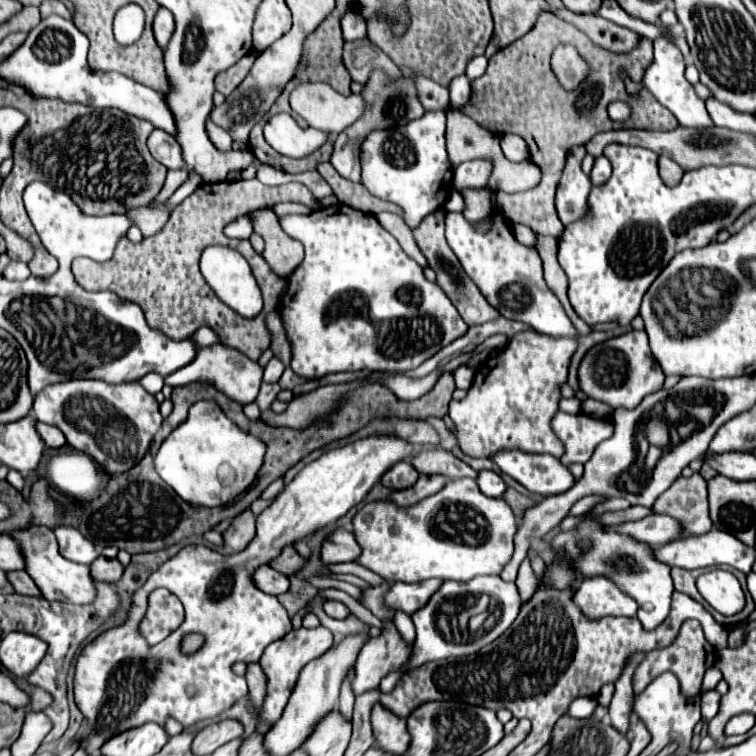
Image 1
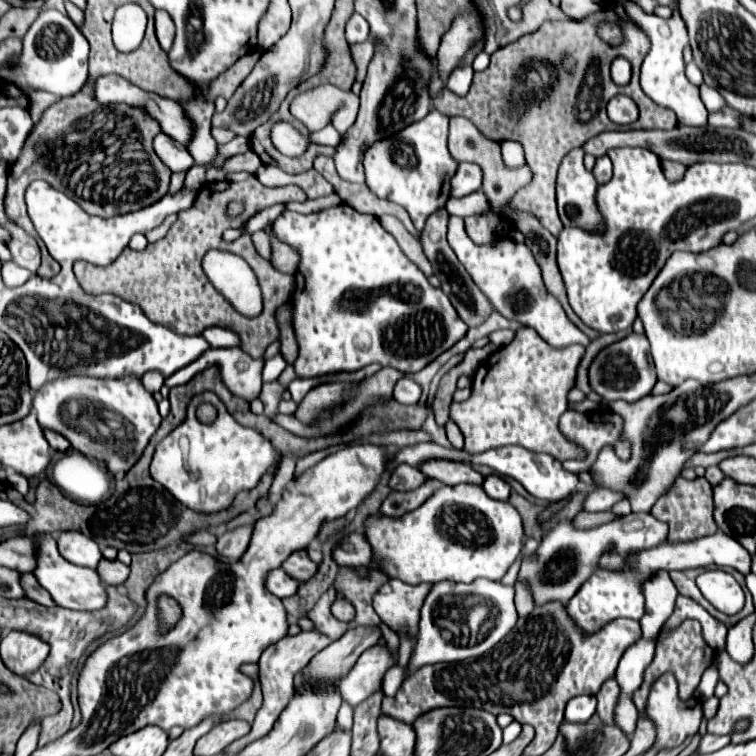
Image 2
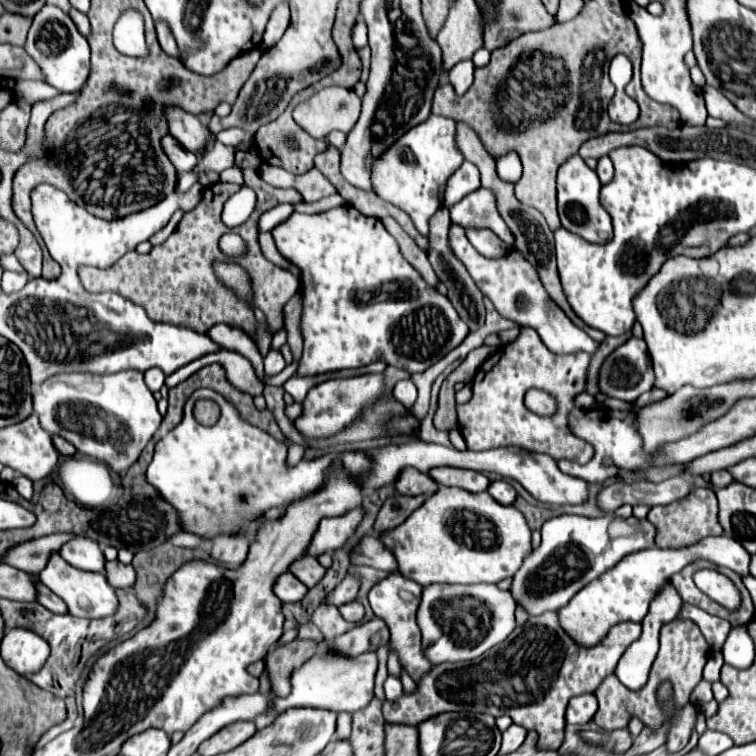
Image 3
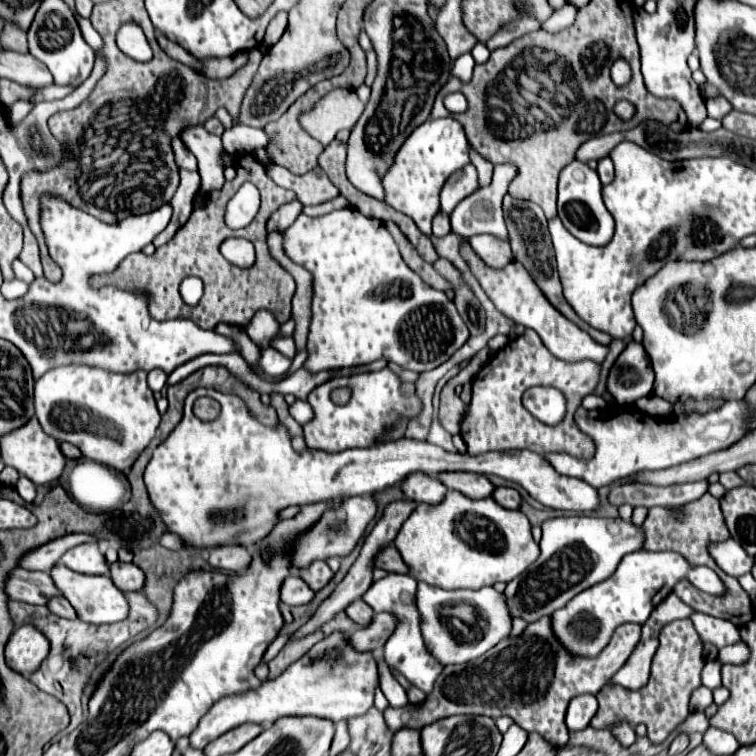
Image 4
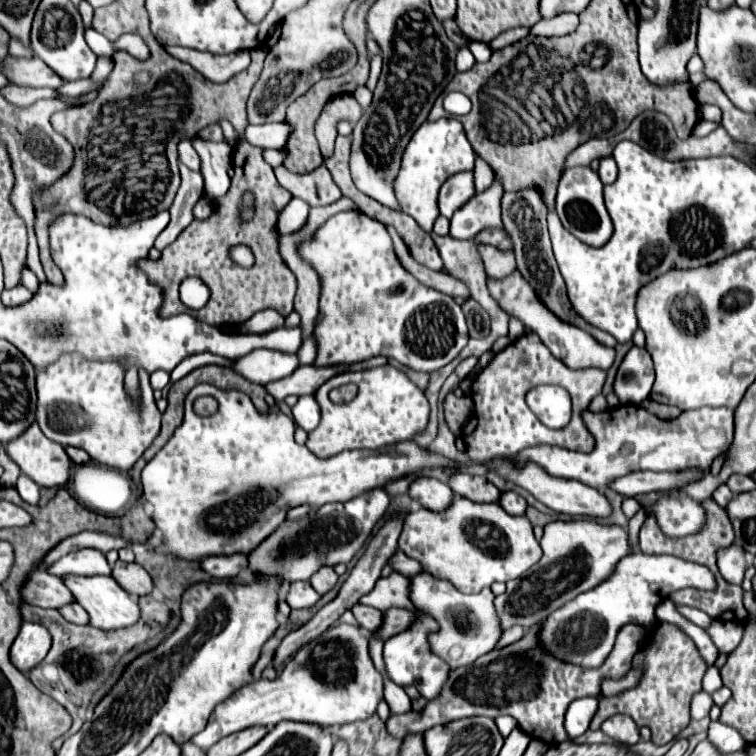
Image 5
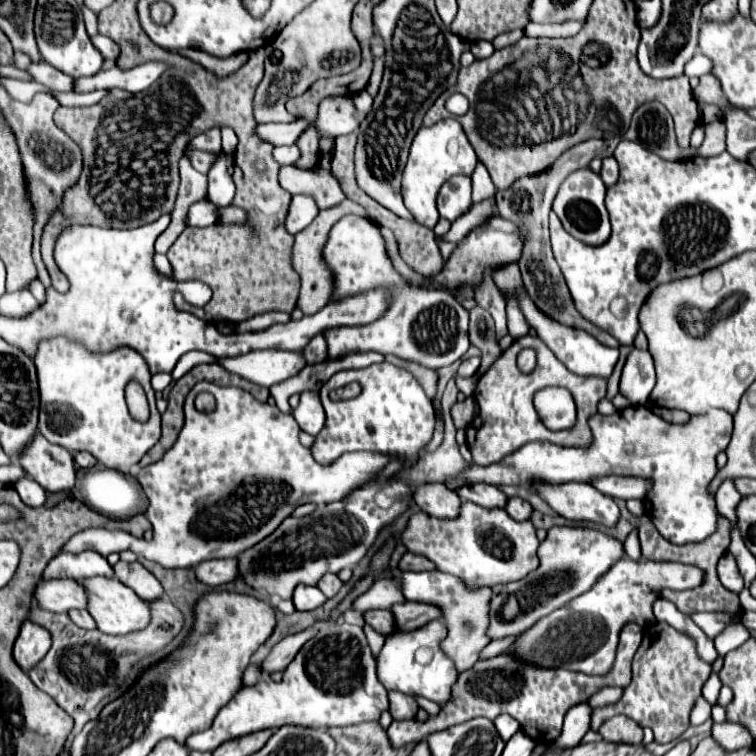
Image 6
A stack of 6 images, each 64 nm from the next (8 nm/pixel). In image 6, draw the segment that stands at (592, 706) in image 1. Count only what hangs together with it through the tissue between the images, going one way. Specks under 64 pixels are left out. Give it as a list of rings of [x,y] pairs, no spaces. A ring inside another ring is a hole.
[[[580,702],[572,706],[572,710],[568,710],[564,718],[564,730],[556,740],[556,744],[552,746],[558,746],[558,748],[578,746],[582,736],[590,730],[590,714],[592,714],[592,706],[588,702]]]

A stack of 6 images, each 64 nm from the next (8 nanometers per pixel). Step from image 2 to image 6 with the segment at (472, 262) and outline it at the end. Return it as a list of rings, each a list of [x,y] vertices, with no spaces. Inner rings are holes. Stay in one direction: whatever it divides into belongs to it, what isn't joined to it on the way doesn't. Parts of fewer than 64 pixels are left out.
[[[520,288],[520,294],[516,294],[516,300],[520,302],[520,310],[522,310],[526,322],[530,324],[530,328],[536,330],[540,340],[554,352],[554,356],[570,372],[580,374],[580,376],[588,376],[590,374],[590,376],[602,376],[602,378],[608,378],[612,374],[614,364],[618,360],[618,350],[616,348],[608,348],[608,346],[596,342],[596,338],[592,338],[584,330],[560,326],[558,322],[552,322],[552,318],[544,318],[544,314],[540,314],[540,310],[536,310],[536,306],[532,306],[532,300],[528,298],[528,292],[524,288]]]

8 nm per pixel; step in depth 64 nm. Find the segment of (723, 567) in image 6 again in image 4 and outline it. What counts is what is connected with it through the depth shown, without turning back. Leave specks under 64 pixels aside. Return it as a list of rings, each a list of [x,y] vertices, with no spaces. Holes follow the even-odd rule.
[[[728,538],[724,542],[712,542],[708,546],[708,552],[724,572],[736,578],[740,578],[742,574],[748,574],[754,564],[754,558],[750,558],[734,538]]]

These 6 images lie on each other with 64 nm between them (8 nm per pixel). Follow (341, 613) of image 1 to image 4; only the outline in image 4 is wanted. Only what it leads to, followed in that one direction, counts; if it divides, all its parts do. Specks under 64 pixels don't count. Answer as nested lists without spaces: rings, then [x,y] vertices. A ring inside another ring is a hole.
[[[362,598],[356,600],[356,602],[352,602],[352,606],[348,606],[344,612],[346,612],[348,618],[352,618],[358,626],[366,626],[366,624],[372,620],[372,616],[374,616],[374,610],[372,610]]]

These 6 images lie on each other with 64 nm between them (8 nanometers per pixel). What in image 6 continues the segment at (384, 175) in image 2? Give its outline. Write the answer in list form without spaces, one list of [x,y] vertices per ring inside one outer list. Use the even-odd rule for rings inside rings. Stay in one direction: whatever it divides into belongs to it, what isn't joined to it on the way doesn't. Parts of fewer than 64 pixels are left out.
[[[446,118],[436,122],[434,126],[422,126],[412,142],[408,162],[402,174],[402,200],[410,214],[414,216],[414,220],[426,228],[434,228],[440,218],[436,210],[436,196],[440,186],[458,172],[468,172],[470,176],[474,172],[476,162],[478,158],[460,122],[456,122],[454,118]]]

